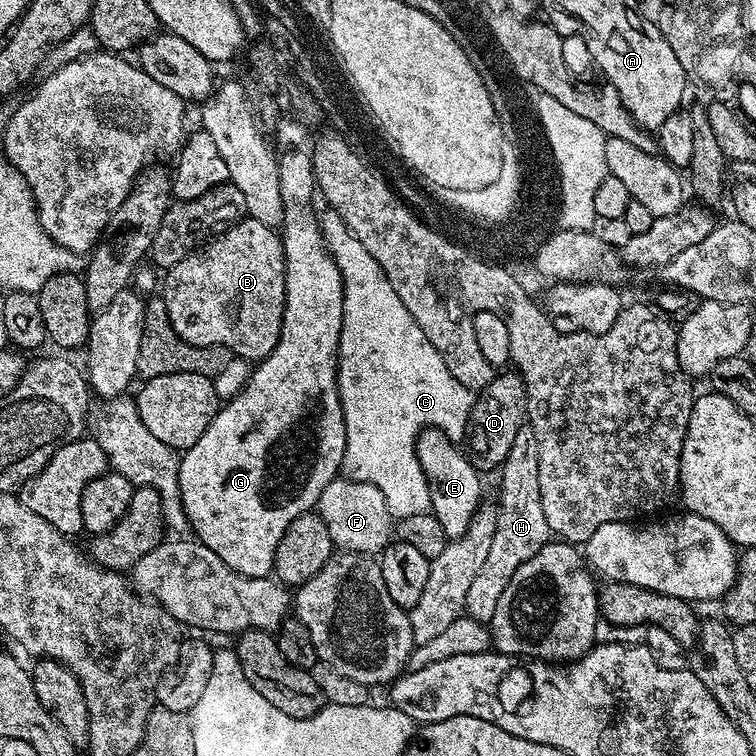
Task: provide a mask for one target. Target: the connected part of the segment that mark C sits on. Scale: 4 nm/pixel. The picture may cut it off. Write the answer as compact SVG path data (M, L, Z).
M324 210L319 213L320 231L332 261L338 266L344 283L344 309L342 310L342 334L340 353L336 359L336 389L342 402L342 414L346 418L346 450L343 475L358 482L368 482L382 490L382 498L388 500L388 511L399 518L410 514L422 514L431 509L428 480L416 457L416 440L424 428L437 428L447 436L463 437L468 431L468 419L474 394L442 362L442 354L430 346L430 338L422 334L422 326L410 318L410 310L402 306L402 298L394 294L390 278L374 262L366 246L354 238L354 234L342 222L337 212Z

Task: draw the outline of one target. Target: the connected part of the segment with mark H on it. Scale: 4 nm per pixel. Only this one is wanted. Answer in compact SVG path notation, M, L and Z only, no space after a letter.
M525 426L518 430L518 438L514 438L514 446L510 446L510 454L499 469L499 476L500 502L495 505L497 529L491 539L486 562L475 575L464 604L467 615L481 622L490 622L494 618L498 598L502 598L502 590L510 586L514 570L518 570L522 562L534 558L534 554L538 554L538 550L542 550L542 546L550 540L546 514L542 514L542 498L538 490L538 442L534 442L531 428Z

